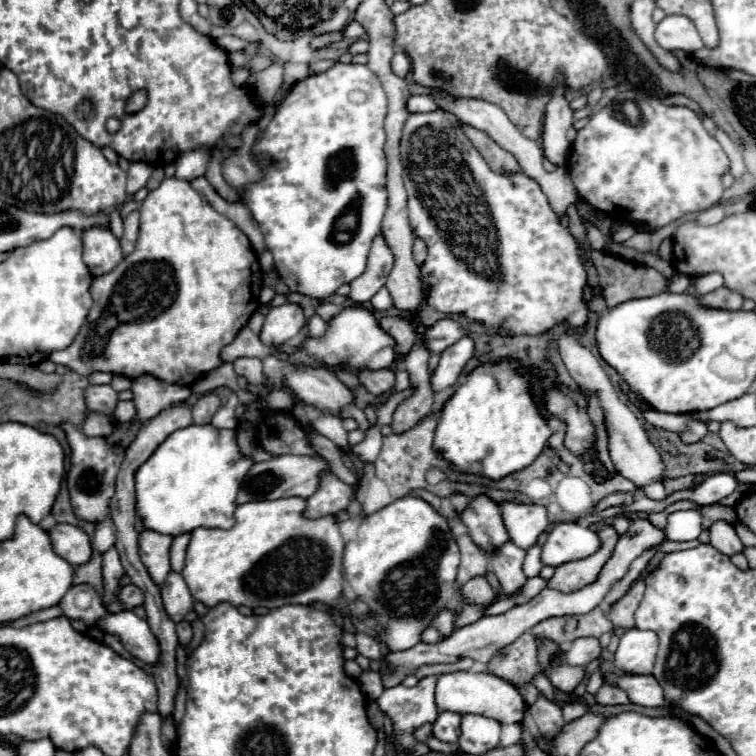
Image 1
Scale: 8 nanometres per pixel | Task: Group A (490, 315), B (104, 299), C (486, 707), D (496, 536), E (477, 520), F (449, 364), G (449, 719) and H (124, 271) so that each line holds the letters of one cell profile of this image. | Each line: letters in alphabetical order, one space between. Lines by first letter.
A
B H
C
D E
F
G

